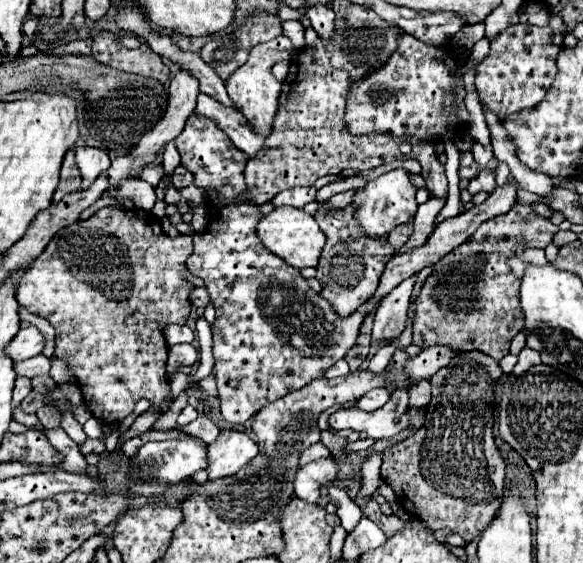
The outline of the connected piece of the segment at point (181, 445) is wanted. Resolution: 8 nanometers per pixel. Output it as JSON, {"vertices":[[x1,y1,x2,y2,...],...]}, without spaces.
{"vertices":[[189,436,189,438,177,438,167,442,147,442,131,462,141,464,143,478,155,478,157,482,181,482,183,478,193,476,197,470,207,468,207,444,201,438]]}

